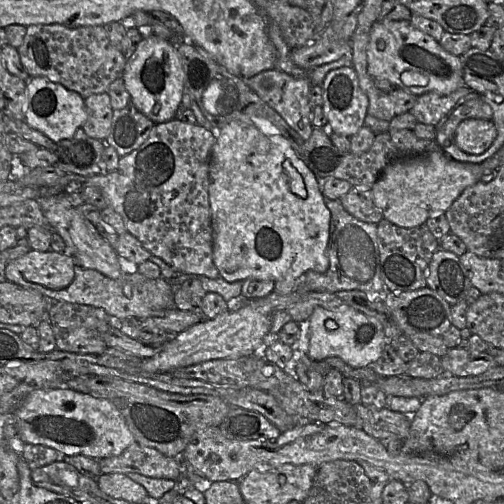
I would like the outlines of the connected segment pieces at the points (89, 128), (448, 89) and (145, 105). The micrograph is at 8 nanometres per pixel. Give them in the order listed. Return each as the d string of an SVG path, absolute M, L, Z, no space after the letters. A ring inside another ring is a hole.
M108 92L93 94L85 99L87 119L82 126L90 137L106 140L111 130L113 112Z
M376 21L370 31L367 46L367 71L373 79L388 80L405 92L421 96L428 92L449 95L464 85L460 58L447 52L430 35L414 28L410 21Z
M145 31L145 37L127 60L122 75L125 86L131 95L131 104L155 124L164 123L175 118L184 92L184 69L176 44L176 42L159 38Z

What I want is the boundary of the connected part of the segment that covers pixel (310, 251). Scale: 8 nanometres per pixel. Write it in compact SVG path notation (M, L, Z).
M251 119L233 120L220 128L212 150L209 176L213 261L224 280L297 280L307 271L328 270L331 214L321 191L322 181L298 157L276 126L262 119Z

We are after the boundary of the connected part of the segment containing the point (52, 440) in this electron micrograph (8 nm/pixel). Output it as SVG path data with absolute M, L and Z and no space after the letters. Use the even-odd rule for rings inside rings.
M69 388L32 391L12 417L24 444L51 447L66 456L84 455L100 460L120 455L135 442L124 417L112 402Z

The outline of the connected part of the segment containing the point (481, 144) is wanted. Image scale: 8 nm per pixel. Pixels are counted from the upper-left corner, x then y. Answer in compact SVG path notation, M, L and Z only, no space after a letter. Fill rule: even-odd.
M466 119L455 131L455 144L463 152L471 155L483 154L497 137L492 120Z

